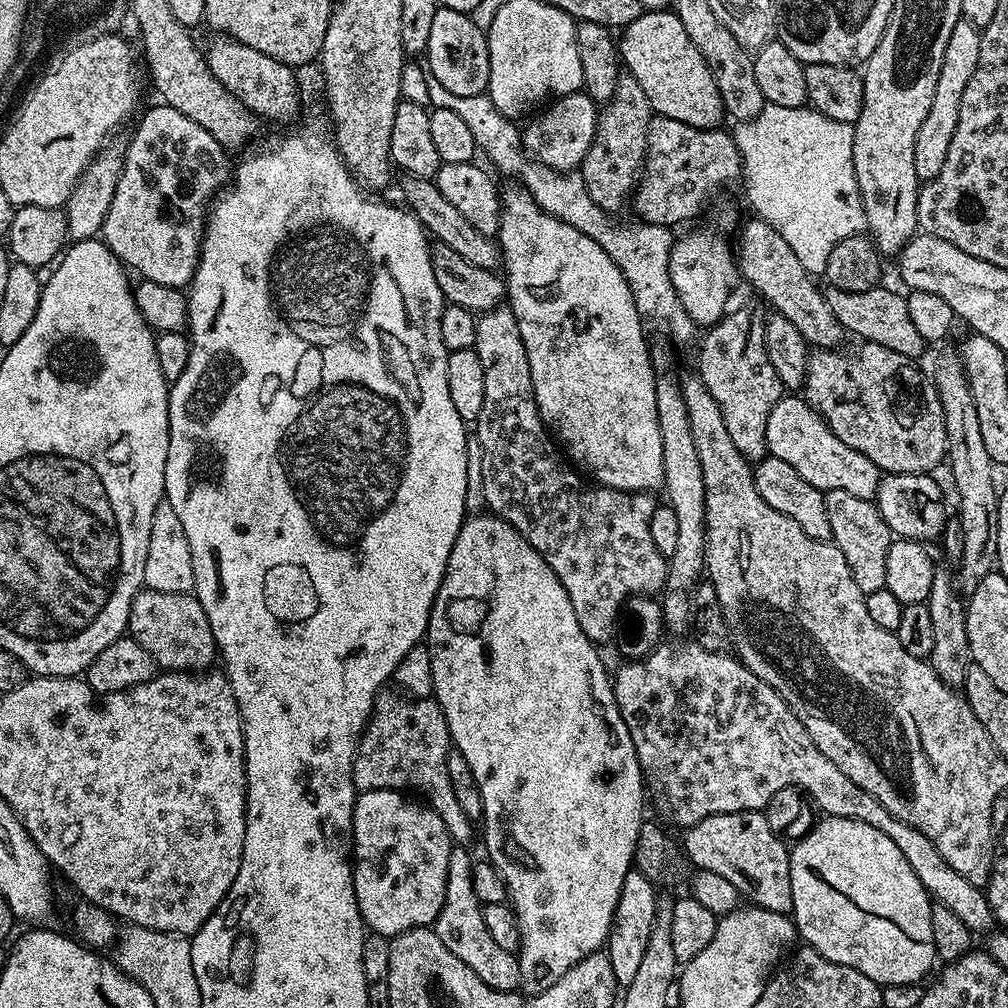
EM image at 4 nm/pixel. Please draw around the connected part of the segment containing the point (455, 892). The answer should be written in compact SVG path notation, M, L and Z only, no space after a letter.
M464 846L453 847L450 854L450 866L446 870L446 894L442 902L442 910L438 914L434 925L434 931L438 938L442 938L442 946L450 950L486 986L490 986L499 992L516 992L521 987L520 983L520 961L517 953L502 950L494 938L490 938L490 930L486 930L484 921L484 910L480 899L474 894L474 878L472 877L473 853L468 853L469 849Z

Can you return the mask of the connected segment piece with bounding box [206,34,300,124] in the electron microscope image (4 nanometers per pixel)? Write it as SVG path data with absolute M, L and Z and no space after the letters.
M223 34L217 35L216 40L206 44L206 59L210 74L238 98L250 109L257 118L264 116L268 120L277 120L284 124L287 120L292 120L300 112L300 92L296 89L296 76L289 65L278 62L258 50L251 49L241 43L240 40L234 40L231 36Z

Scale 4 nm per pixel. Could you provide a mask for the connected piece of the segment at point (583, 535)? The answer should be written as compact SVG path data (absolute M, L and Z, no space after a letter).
M507 306L492 308L489 312L479 313L476 322L476 353L478 358L482 358L482 366L486 374L486 398L482 398L482 414L478 414L474 425L474 436L480 440L482 462L478 469L478 488L482 493L487 511L501 516L518 534L522 534L542 554L542 558L558 574L558 582L566 586L566 594L570 594L570 602L574 606L574 614L578 617L578 626L582 626L582 634L590 638L595 645L604 644L611 641L616 635L616 615L621 615L622 605L629 596L651 596L659 593L663 589L668 577L668 562L664 555L654 546L654 538L650 538L650 518L658 506L655 495L646 492L623 492L617 488L606 488L597 486L589 482L569 461L565 453L558 447L557 441L550 435L546 427L543 415L538 410L534 390L532 389L532 379L530 378L530 362L526 358L526 346L522 346L522 334L518 334L518 322L514 318L512 309Z

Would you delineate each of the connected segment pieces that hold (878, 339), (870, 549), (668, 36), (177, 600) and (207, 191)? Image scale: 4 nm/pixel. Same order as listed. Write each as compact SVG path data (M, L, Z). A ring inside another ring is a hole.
M831 286L823 289L824 297L830 302L830 310L838 318L841 329L845 333L853 332L861 336L861 341L886 346L886 350L894 350L909 358L917 358L924 352L926 342L922 334L918 334L914 321L910 318L910 306L903 295L891 292L885 286L877 286L865 292L843 292Z
M846 490L825 492L824 501L826 518L830 518L831 541L838 546L838 550L842 550L842 558L846 558L850 574L854 574L854 582L858 582L858 590L869 596L874 594L874 590L885 588L886 554L890 554L894 537L875 503L866 498L858 498L858 494L846 494Z
M665 10L642 14L642 18L630 22L619 37L618 51L627 75L638 78L646 98L650 98L653 113L674 118L678 122L686 122L686 126L695 128L718 128L725 123L723 121L726 120L724 103L718 92L718 86L714 82L714 74L710 66L706 66L698 46L690 42L690 34L686 34L686 26L682 26L675 11Z
M144 588L134 598L130 606L127 635L139 642L152 655L161 669L169 672L191 672L208 670L213 667L212 659L217 659L216 639L210 630L210 618L206 618L206 610L202 610L200 601L195 595L187 592L163 592L153 588Z
M160 102L157 105L141 118L132 141L127 141L122 178L118 178L118 190L114 190L114 202L110 202L110 210L106 210L106 222L100 227L100 236L125 269L136 271L137 277L184 290L191 285L196 263L200 261L204 225L218 192L216 184L229 183L230 164L228 168L228 160L224 157L226 150L210 130L202 130L198 122L190 122L186 114L168 104Z

